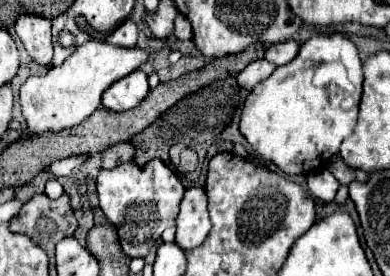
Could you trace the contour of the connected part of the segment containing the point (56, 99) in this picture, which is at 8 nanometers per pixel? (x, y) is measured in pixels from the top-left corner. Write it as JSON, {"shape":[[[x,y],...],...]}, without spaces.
{"shape":[[[91,39],[75,49],[61,65],[51,67],[41,77],[29,77],[21,87],[21,109],[29,127],[29,135],[45,131],[61,131],[85,121],[99,105],[103,91],[125,75],[141,69],[149,59],[149,51],[139,47],[117,47],[107,41]]]}

